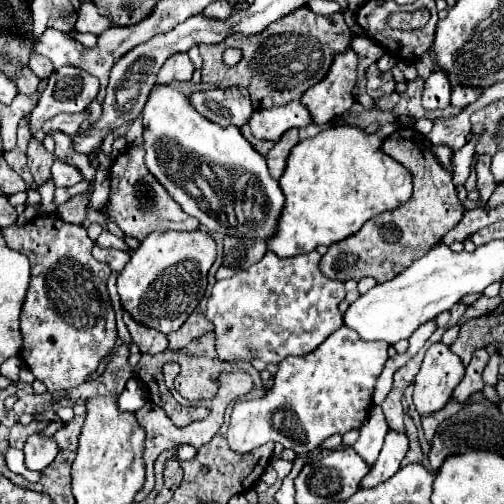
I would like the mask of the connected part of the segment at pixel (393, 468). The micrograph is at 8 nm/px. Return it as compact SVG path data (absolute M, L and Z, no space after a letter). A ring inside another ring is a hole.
M389 430L377 462L373 464L371 472L361 480L361 488L375 488L377 484L389 480L401 468L399 464L405 452L407 452L407 436L403 432Z

